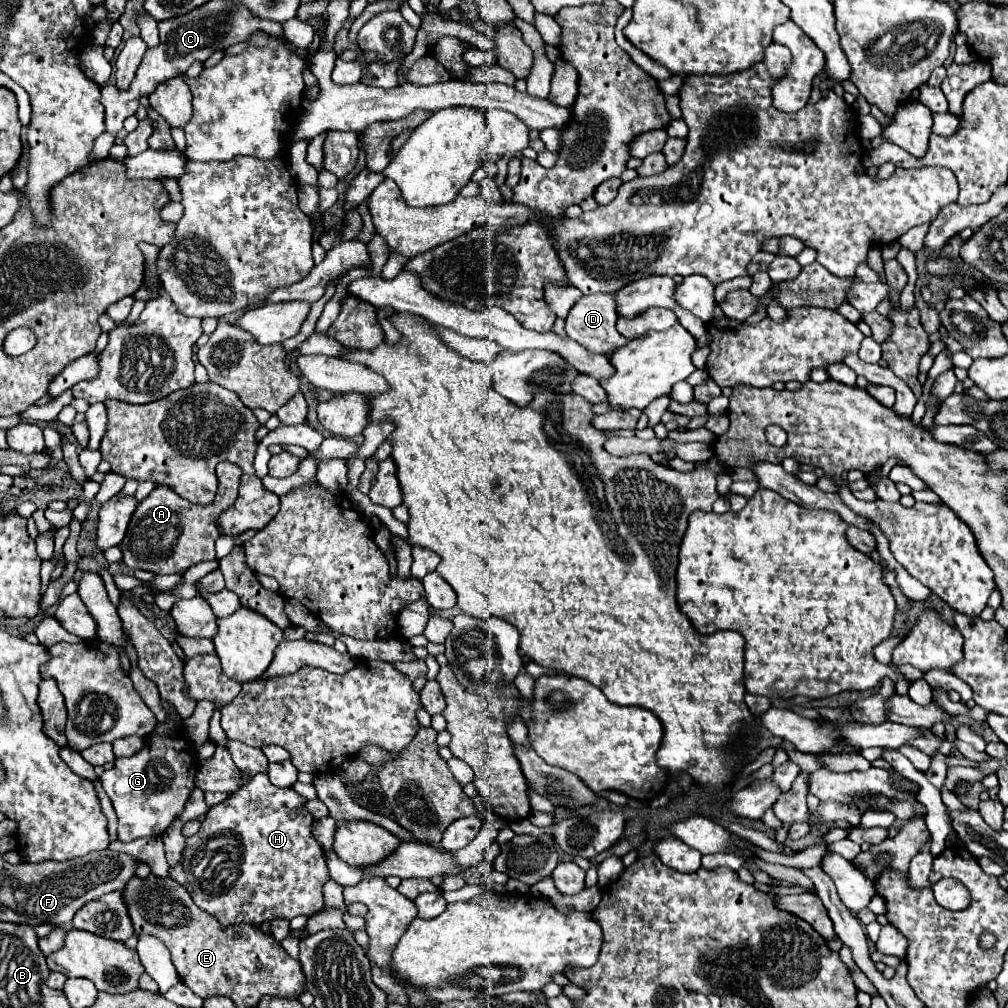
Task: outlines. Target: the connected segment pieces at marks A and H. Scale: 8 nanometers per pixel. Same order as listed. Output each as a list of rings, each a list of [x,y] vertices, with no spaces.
[[[220,462],[216,466],[216,475],[219,480],[215,502],[209,506],[191,504],[185,498],[177,496],[167,486],[157,486],[133,512],[131,522],[127,526],[127,534],[119,544],[123,552],[123,562],[131,570],[149,570],[153,574],[183,574],[187,568],[215,560],[215,540],[221,536],[217,530],[217,516],[233,506],[241,470],[231,462]]]
[[[267,774],[253,776],[241,790],[237,790],[237,794],[209,808],[199,832],[187,838],[183,862],[171,868],[169,876],[185,886],[193,902],[215,916],[221,928],[243,922],[259,926],[275,918],[291,920],[299,914],[315,914],[323,910],[323,884],[329,880],[329,870],[323,858],[323,848],[311,836],[313,816],[303,804],[303,796],[291,788],[273,786]]]

